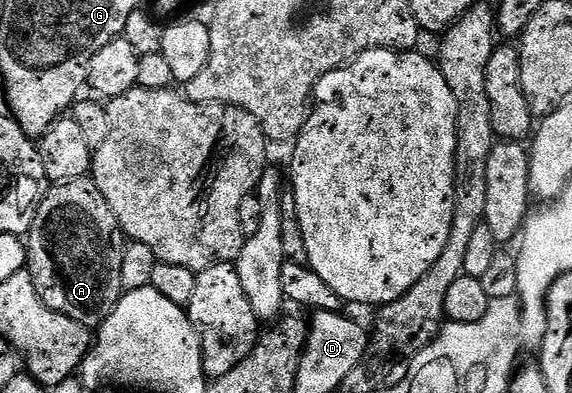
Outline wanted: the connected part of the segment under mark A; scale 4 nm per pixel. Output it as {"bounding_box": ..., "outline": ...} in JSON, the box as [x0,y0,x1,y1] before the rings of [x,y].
{"bounding_box":[26,178,128,330],"outline":[[[83,178],[53,185],[36,210],[36,218],[26,240],[28,270],[32,274],[36,294],[40,294],[40,298],[52,310],[68,314],[72,322],[80,322],[91,330],[97,329],[110,317],[124,295],[120,266],[124,263],[127,243],[128,237],[122,232],[120,222],[116,222],[112,206],[108,206],[104,194],[100,194],[93,179]]]}

